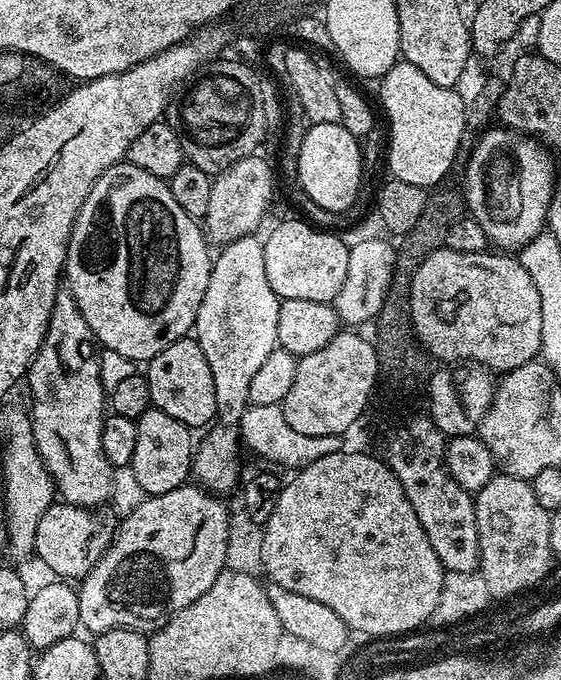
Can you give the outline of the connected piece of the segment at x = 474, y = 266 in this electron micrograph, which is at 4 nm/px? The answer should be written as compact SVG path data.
M443 246L436 248L421 265L418 266L412 278L412 285L408 296L410 302L410 318L412 319L412 330L416 334L417 341L428 353L429 357L440 360L464 360L460 362L471 362L473 365L487 368L493 374L503 374L510 370L518 370L518 366L526 366L531 360L541 355L542 346L542 301L538 299L538 286L534 286L530 274L520 265L519 259L512 254L501 254L496 250L487 252L459 252L450 250Z

